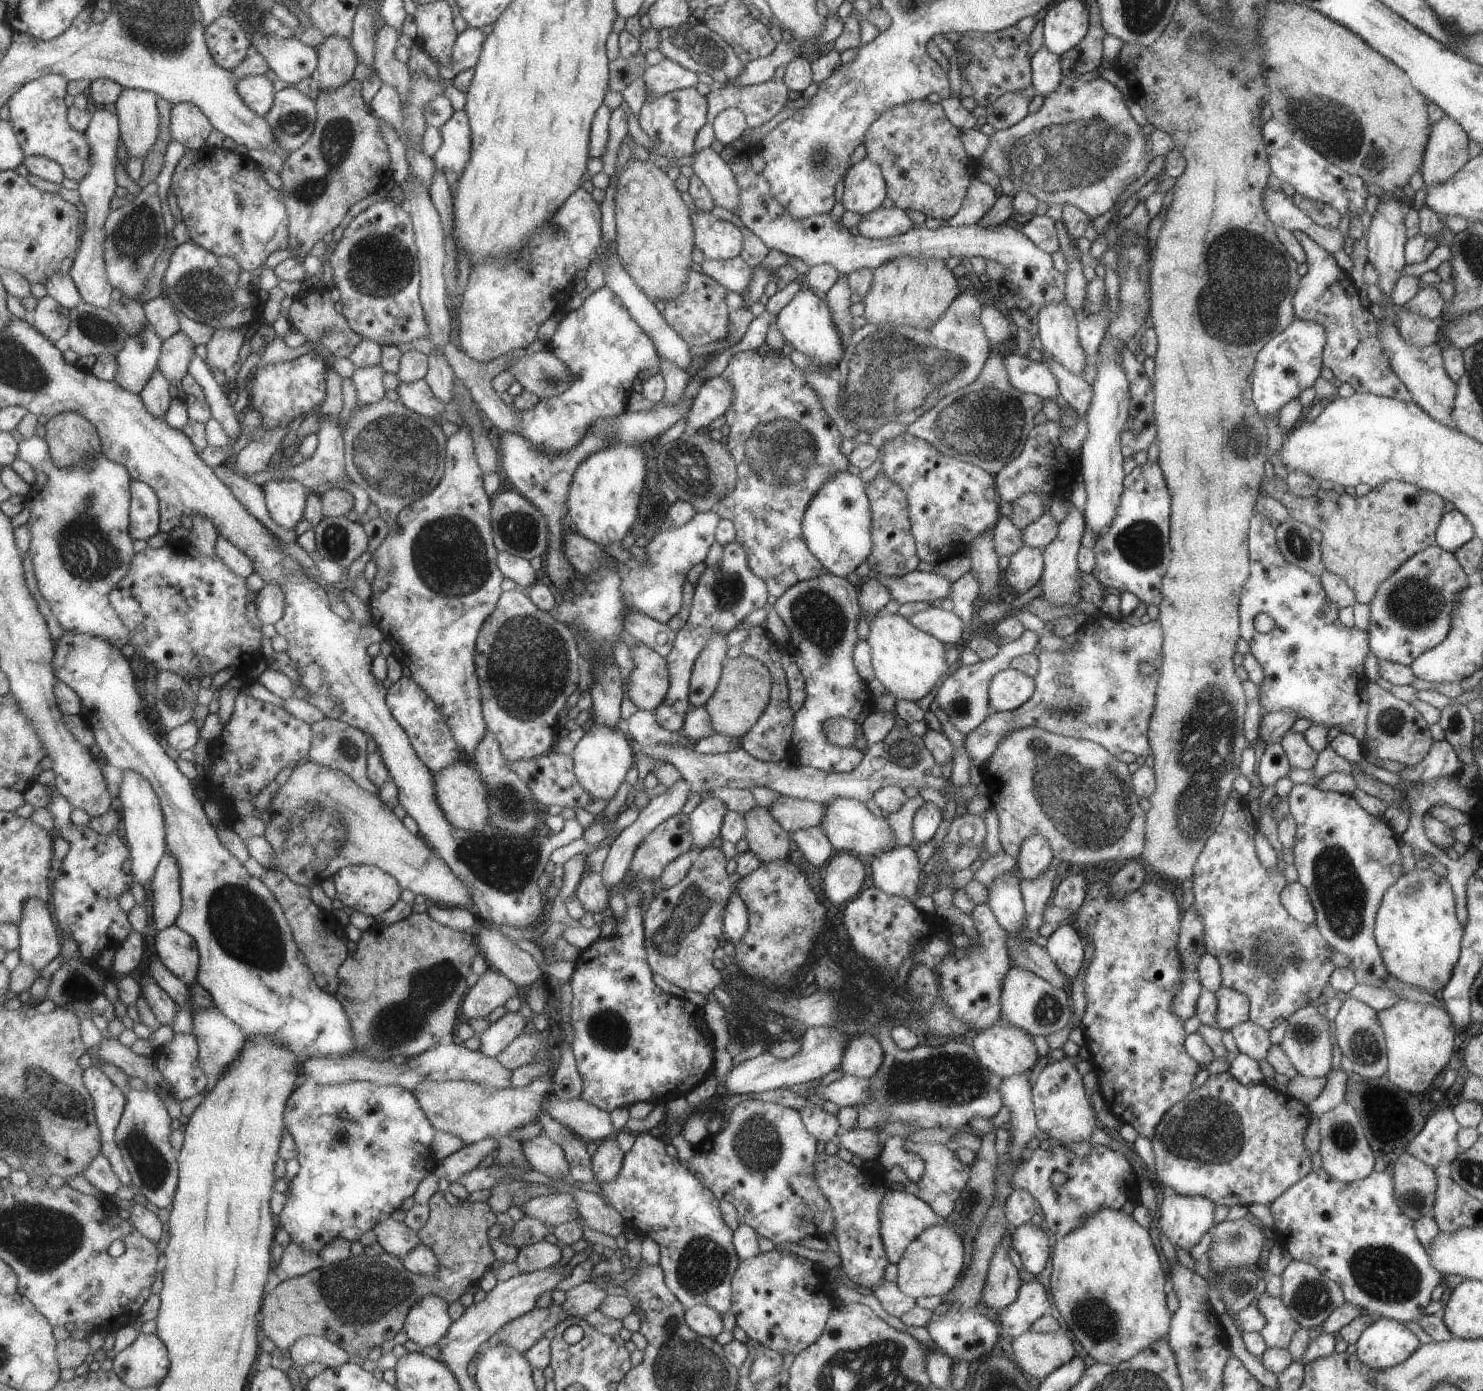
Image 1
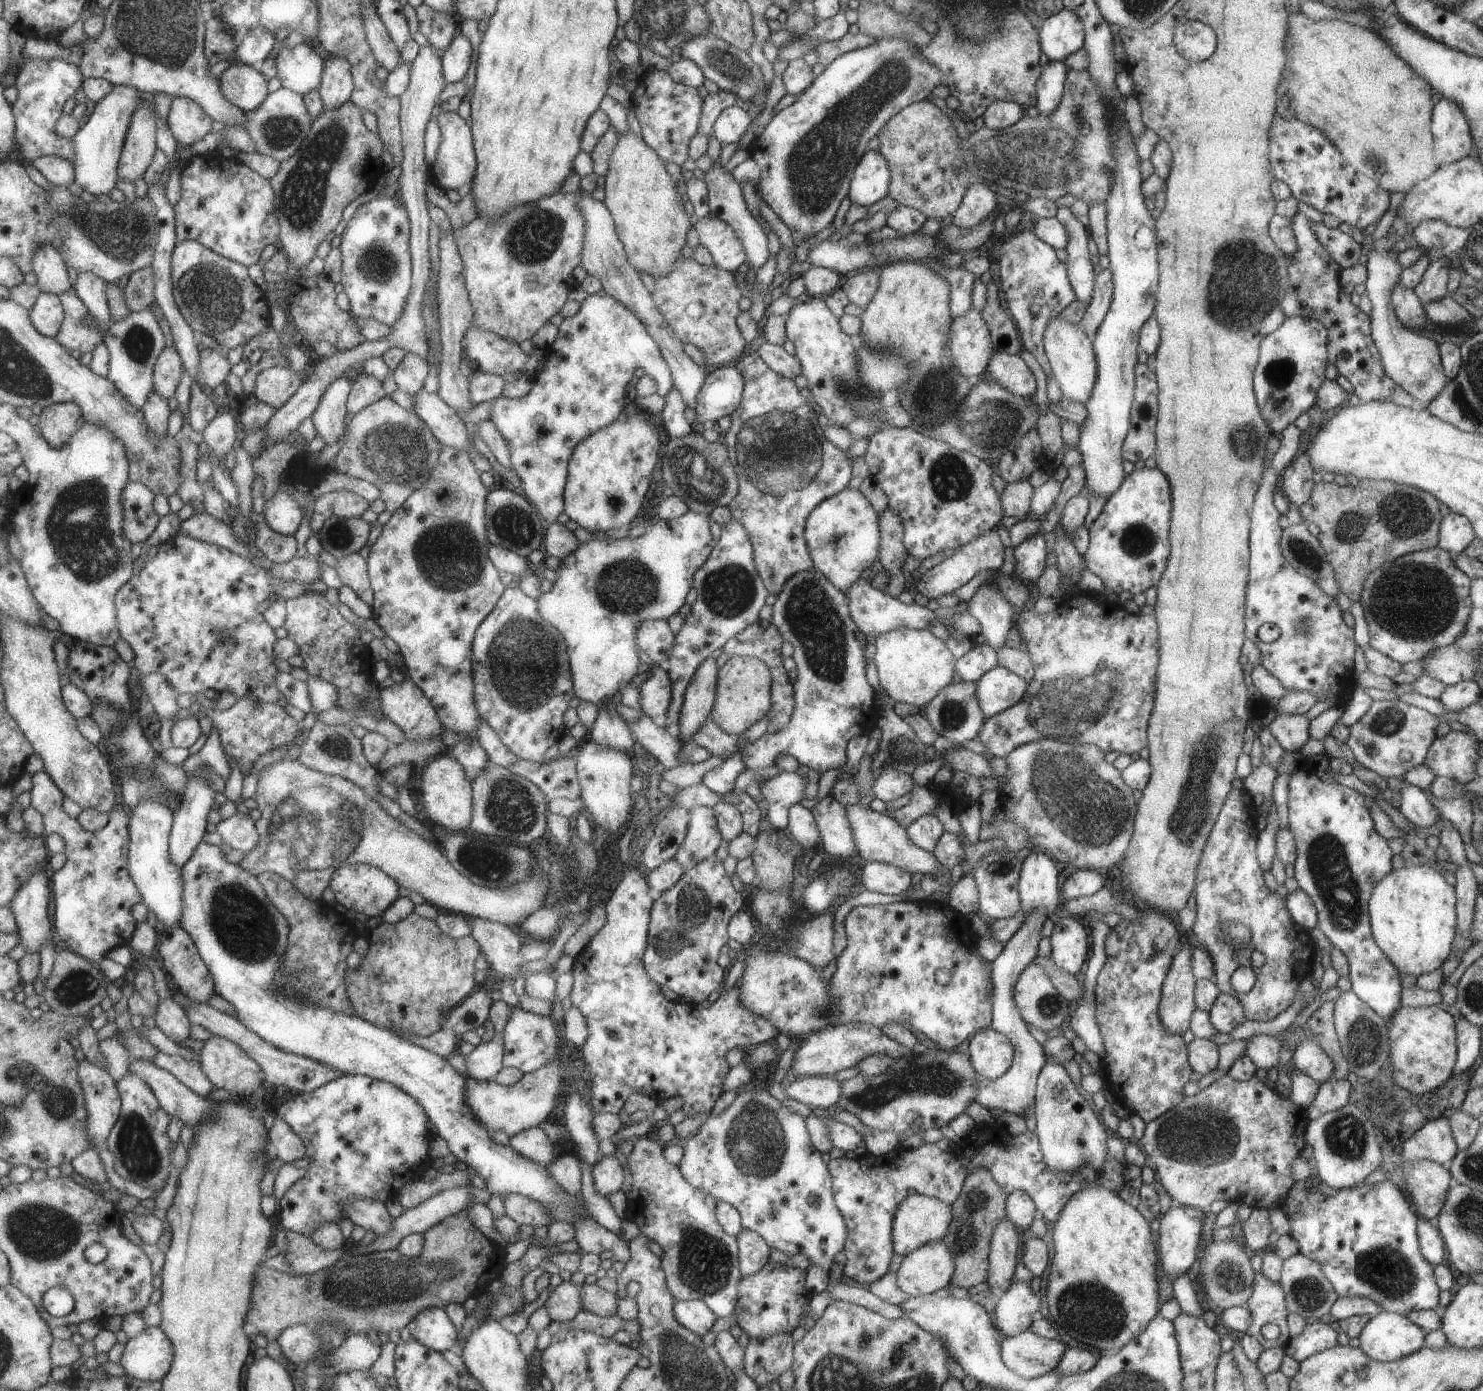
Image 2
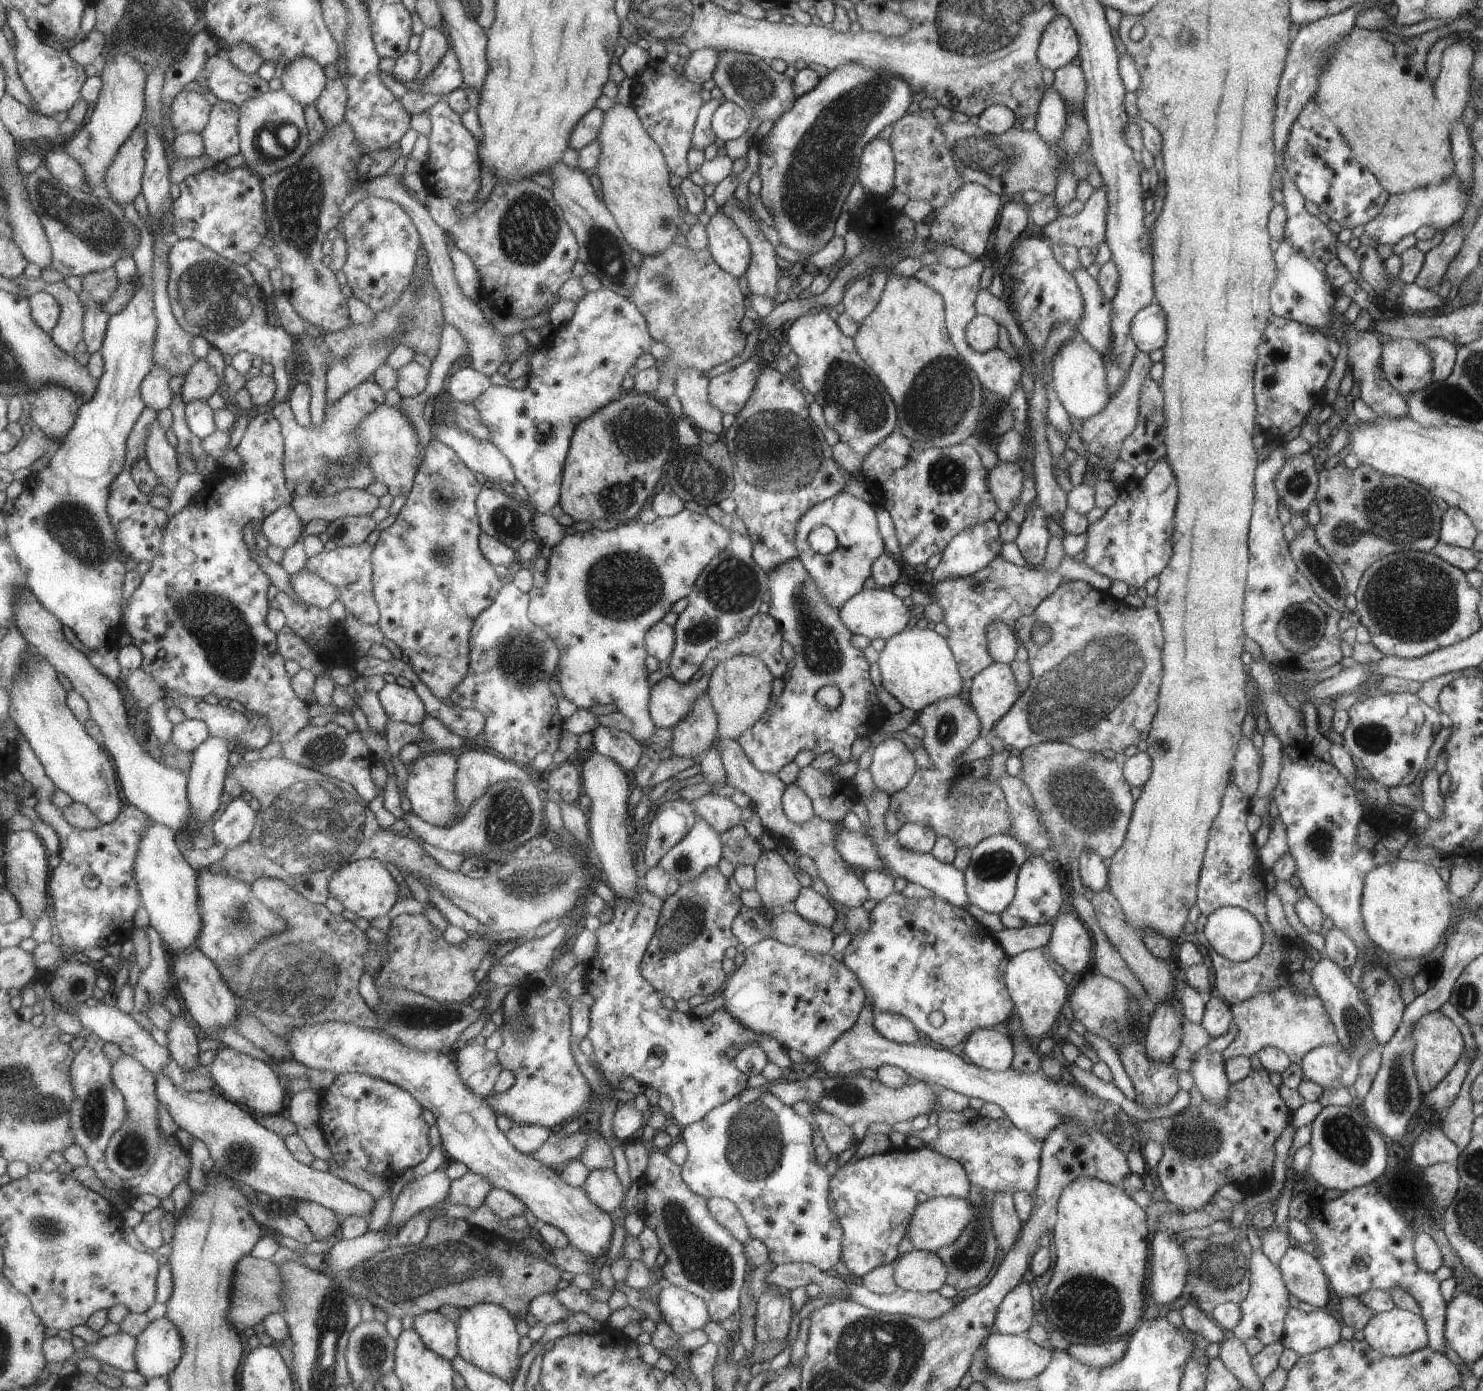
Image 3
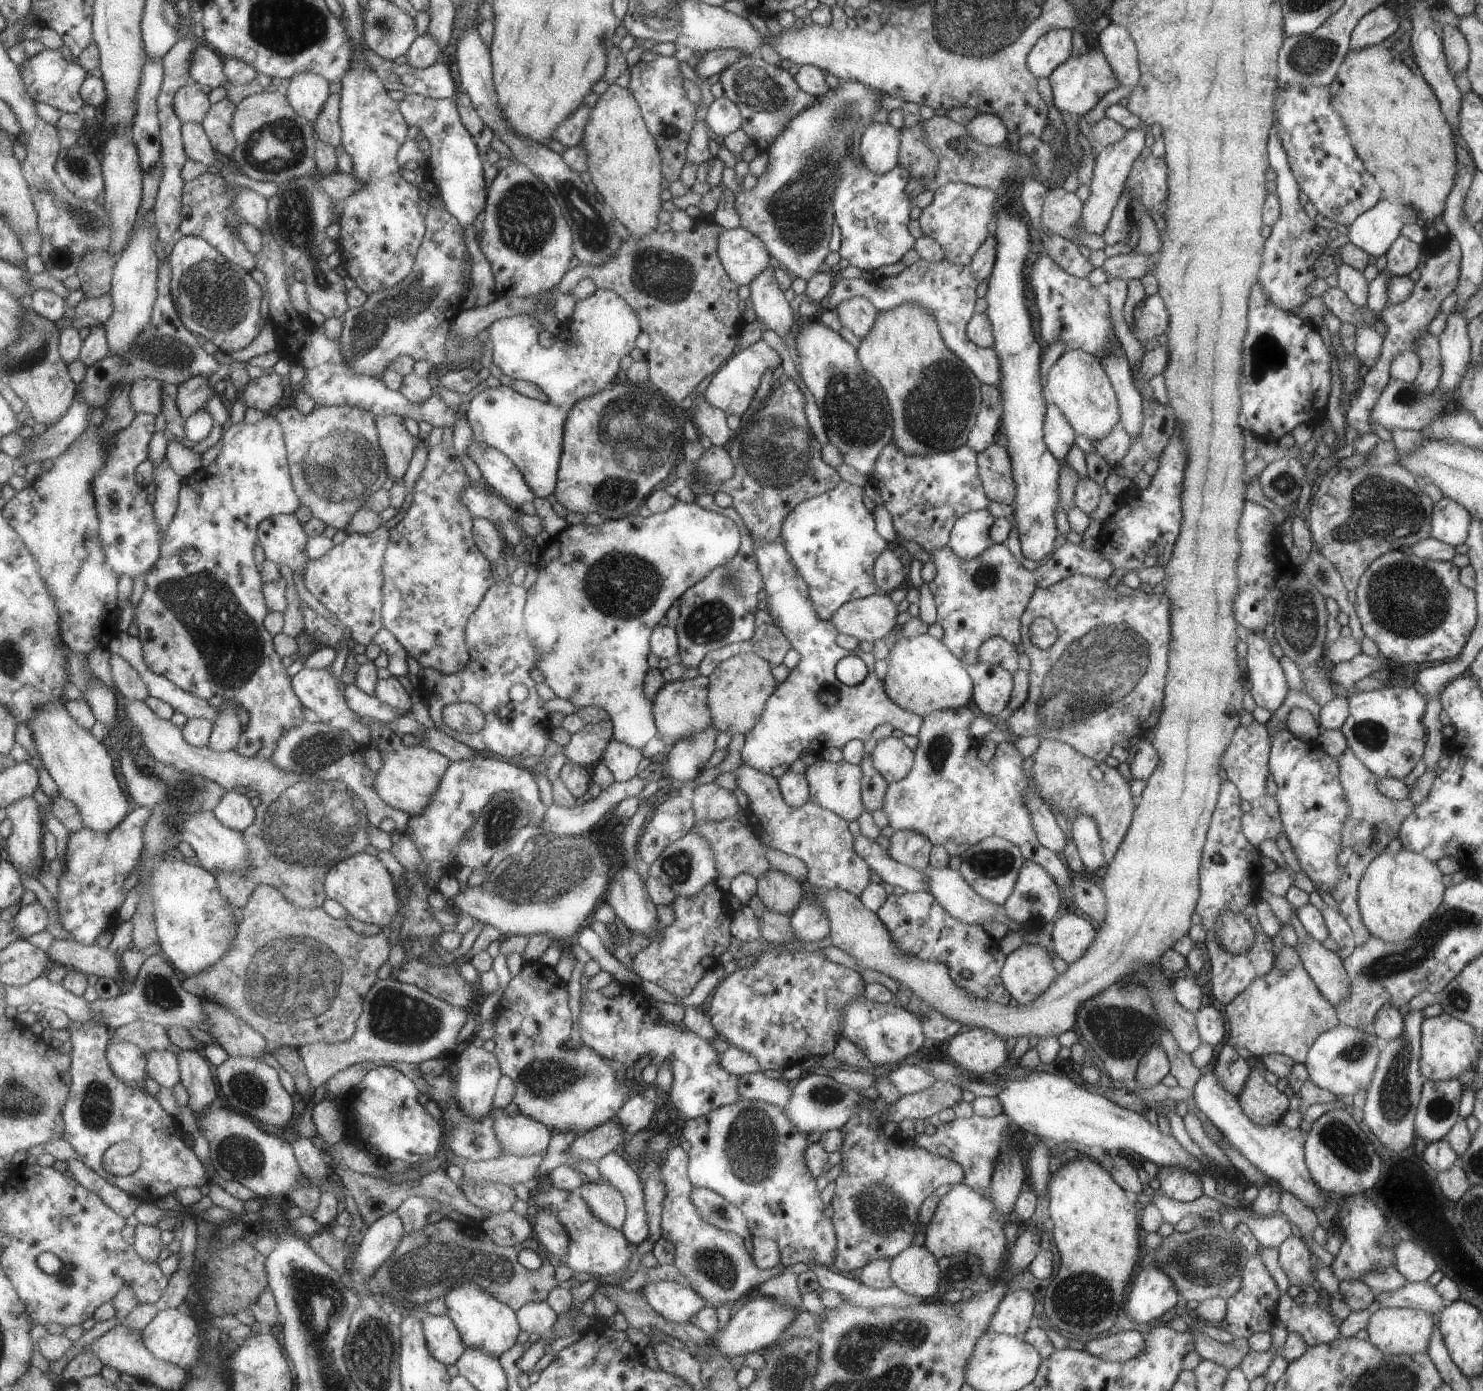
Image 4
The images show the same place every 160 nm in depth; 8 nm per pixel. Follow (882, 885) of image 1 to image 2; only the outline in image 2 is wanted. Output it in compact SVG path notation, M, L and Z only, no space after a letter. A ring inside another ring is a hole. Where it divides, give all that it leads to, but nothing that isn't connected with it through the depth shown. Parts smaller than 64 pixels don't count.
M866 862L861 868L861 884L871 892L900 894L910 888L910 872L882 862Z

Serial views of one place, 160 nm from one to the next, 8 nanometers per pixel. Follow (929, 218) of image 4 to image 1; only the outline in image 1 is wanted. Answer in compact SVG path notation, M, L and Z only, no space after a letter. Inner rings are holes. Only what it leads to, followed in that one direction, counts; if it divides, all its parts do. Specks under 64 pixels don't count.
M972 179L960 210L948 220L949 226L976 224L993 207L997 195L998 191L991 186Z

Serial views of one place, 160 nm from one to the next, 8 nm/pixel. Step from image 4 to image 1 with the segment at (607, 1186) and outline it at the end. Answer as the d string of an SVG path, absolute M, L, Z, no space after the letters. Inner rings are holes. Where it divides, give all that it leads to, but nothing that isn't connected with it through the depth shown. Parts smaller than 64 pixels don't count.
M613 1137L603 1139L597 1145L597 1151L590 1157L593 1178L598 1183L614 1180L620 1173L624 1153Z

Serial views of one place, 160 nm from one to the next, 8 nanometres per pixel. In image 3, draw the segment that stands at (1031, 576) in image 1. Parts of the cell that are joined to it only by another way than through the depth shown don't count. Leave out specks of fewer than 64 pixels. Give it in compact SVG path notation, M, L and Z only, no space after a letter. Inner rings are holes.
M1038 507L1026 508L1024 521L1019 525L1018 535L1014 543L1027 566L1035 567L1041 564L1045 554L1045 547L1050 538L1045 524L1044 512Z

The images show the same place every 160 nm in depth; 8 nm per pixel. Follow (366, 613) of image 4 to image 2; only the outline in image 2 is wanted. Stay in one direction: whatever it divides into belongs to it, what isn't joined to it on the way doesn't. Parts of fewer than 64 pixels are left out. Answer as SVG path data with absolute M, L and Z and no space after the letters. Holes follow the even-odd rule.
M359 553L348 554L342 559L337 559L337 567L334 569L341 584L352 588L367 606L371 606L373 593L368 581L366 562Z

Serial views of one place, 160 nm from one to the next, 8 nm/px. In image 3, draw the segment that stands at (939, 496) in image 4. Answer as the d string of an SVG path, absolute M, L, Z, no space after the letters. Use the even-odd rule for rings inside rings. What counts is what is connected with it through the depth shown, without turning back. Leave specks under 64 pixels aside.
M896 429L861 459L860 470L866 490L872 496L871 504L889 513L901 549L901 558L909 566L919 566L932 554L941 554L955 534L974 524L990 521L998 510L988 487L988 472L981 464L977 451L965 442L946 447L927 446L907 439Z

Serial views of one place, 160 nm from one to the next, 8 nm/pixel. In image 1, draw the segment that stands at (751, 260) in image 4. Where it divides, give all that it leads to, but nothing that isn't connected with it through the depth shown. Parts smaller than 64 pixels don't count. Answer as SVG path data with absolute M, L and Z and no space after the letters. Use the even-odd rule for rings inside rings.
M691 207L690 222L694 246L711 261L728 260L740 255L742 235L731 222L715 218L710 211L701 212Z

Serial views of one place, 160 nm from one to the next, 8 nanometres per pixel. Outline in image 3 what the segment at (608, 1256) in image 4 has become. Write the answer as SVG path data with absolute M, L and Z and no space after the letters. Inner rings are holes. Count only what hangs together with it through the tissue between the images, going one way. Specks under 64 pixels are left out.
M325 1021L323 1024L303 1025L290 1030L288 1036L283 1038L288 1040L297 1062L305 1067L325 1070L325 1072L331 1072L335 1076L343 1073L363 1073L406 1090L425 1110L429 1110L435 1117L434 1125L437 1127L442 1140L441 1148L450 1162L462 1162L469 1171L486 1178L494 1189L510 1192L514 1197L519 1198L539 1223L557 1227L568 1238L568 1244L583 1254L588 1254L594 1260L603 1251L606 1254L609 1249L609 1242L611 1242L611 1230L613 1230L609 1213L591 1202L587 1193L581 1187L572 1187L565 1184L557 1170L542 1165L530 1154L514 1149L509 1144L507 1137L497 1128L496 1114L481 1097L473 1094L463 1084L456 1066L451 1062L449 1056L437 1051L421 1052L410 1049L383 1029L361 1028L341 1021Z

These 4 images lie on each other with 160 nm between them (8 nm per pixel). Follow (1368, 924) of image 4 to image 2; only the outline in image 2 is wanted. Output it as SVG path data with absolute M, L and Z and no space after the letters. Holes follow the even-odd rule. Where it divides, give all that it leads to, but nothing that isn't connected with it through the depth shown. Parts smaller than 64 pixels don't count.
M1425 865L1392 870L1374 887L1368 900L1375 944L1399 972L1418 976L1440 968L1456 935L1456 894L1442 874Z

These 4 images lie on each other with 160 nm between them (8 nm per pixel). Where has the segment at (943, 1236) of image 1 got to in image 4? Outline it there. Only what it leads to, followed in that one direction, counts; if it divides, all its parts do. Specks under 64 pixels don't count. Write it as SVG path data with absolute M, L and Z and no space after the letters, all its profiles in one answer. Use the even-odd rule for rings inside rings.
M909 1245L890 1259L889 1276L893 1286L922 1299L938 1292L939 1267L924 1245Z

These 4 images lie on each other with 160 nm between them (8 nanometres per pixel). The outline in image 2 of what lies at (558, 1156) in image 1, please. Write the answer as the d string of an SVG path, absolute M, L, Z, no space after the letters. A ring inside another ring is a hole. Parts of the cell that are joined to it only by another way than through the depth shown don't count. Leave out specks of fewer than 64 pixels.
M531 1127L509 1137L508 1145L534 1163L548 1165L553 1158L552 1140L539 1127Z

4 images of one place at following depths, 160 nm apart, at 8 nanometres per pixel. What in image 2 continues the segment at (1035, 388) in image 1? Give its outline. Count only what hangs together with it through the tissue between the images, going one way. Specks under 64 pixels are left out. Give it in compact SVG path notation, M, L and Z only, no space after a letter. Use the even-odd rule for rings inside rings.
M994 352L986 367L992 380L1006 391L1020 397L1029 398L1033 396L1035 377L1019 357L1019 354L1010 355Z

